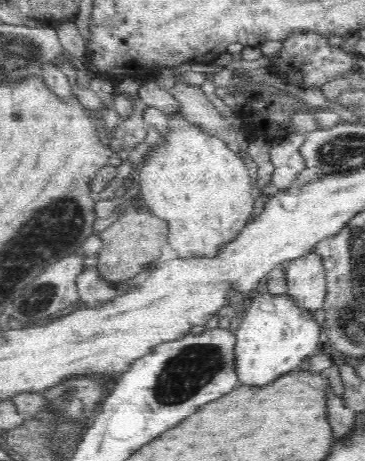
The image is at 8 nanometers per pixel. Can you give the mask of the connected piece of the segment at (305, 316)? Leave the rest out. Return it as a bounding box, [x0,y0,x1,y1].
[234,293,321,388]

